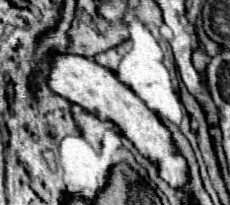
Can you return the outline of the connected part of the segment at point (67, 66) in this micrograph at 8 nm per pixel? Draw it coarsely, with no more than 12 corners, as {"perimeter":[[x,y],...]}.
{"perimeter":[[53,55],[49,87],[115,123],[169,187],[189,183],[171,131],[113,71]]}

